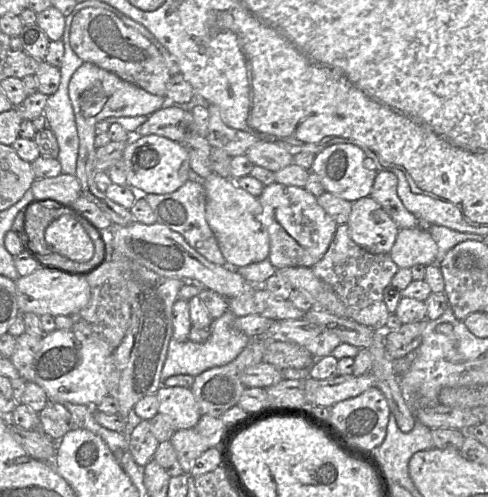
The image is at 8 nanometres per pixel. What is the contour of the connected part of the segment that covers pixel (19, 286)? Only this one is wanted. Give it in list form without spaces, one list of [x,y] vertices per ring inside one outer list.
[[[38,267],[32,274],[20,276],[15,281],[15,285],[17,304],[21,314],[70,316],[83,309],[90,299],[90,288],[86,277],[68,276]]]

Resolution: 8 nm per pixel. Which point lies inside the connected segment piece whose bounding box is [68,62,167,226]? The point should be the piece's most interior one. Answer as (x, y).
(96, 94)

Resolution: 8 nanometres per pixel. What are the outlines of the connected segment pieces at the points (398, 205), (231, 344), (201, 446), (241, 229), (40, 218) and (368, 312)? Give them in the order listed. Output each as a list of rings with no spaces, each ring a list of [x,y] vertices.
[[[378,171],[369,195],[392,219],[398,229],[420,227],[422,223],[403,205],[397,194],[397,177],[389,171]]]
[[[227,310],[221,317],[213,320],[209,327],[209,338],[204,343],[195,343],[190,340],[178,342],[171,339],[160,374],[161,386],[171,376],[190,375],[195,377],[208,369],[232,362],[251,340],[234,328],[235,318],[236,316]]]
[[[194,428],[176,430],[169,442],[176,452],[183,474],[190,474],[196,459],[209,448]]]
[[[211,173],[204,180],[205,218],[217,239],[220,251],[230,268],[244,267],[268,258],[270,240],[260,222],[261,204],[257,197],[239,188],[233,179]]]
[[[34,204],[25,211],[25,231],[28,235],[28,245],[41,255],[48,255],[51,251],[45,241],[45,230],[54,220],[62,215],[70,215],[65,209],[45,207]]]
[[[340,224],[323,258],[311,269],[346,305],[347,318],[376,332],[384,332],[389,312],[383,301],[383,290],[398,270],[388,254],[370,254],[362,250],[351,240],[347,225]]]

